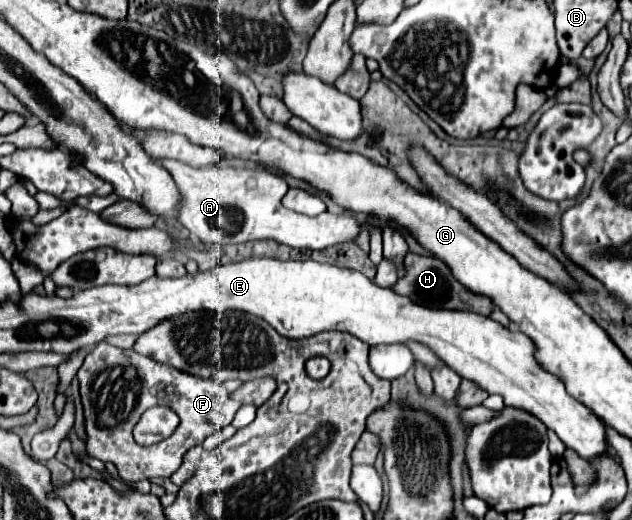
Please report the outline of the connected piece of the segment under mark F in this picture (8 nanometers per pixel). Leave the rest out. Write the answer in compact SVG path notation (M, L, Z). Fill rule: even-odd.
M100 342L86 354L76 378L80 382L86 420L86 452L102 462L112 462L124 482L156 476L168 478L182 464L184 454L192 446L202 444L208 436L228 426L242 406L240 402L232 402L226 388L214 378L196 378L134 350L120 350L106 342ZM168 386L172 388L172 394L166 394ZM150 406L172 408L180 416L180 426L170 438L146 448L134 442L132 428Z

